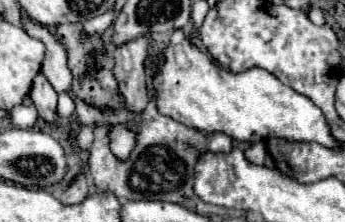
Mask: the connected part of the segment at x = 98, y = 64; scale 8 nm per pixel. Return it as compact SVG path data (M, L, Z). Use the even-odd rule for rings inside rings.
M65 23L65 25L55 25L53 27L55 39L65 47L67 51L67 63L73 73L73 83L71 83L71 93L85 103L99 107L99 109L123 109L125 99L119 91L117 77L113 75L115 59L107 51L107 43L103 41L101 33L95 35L83 35L83 29L79 23Z

